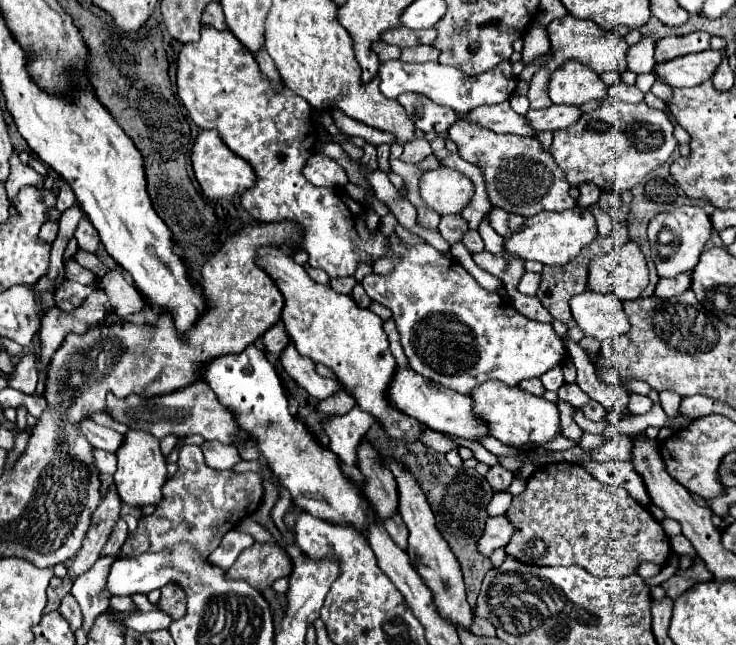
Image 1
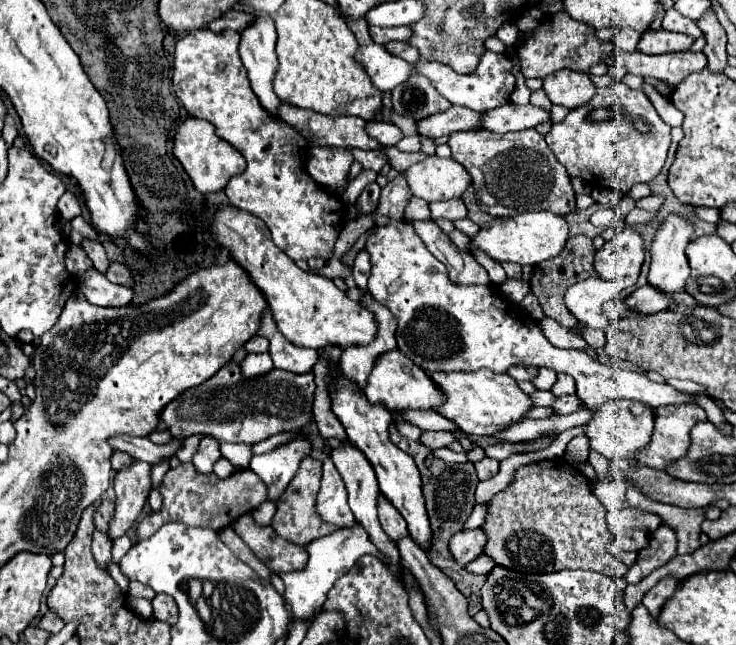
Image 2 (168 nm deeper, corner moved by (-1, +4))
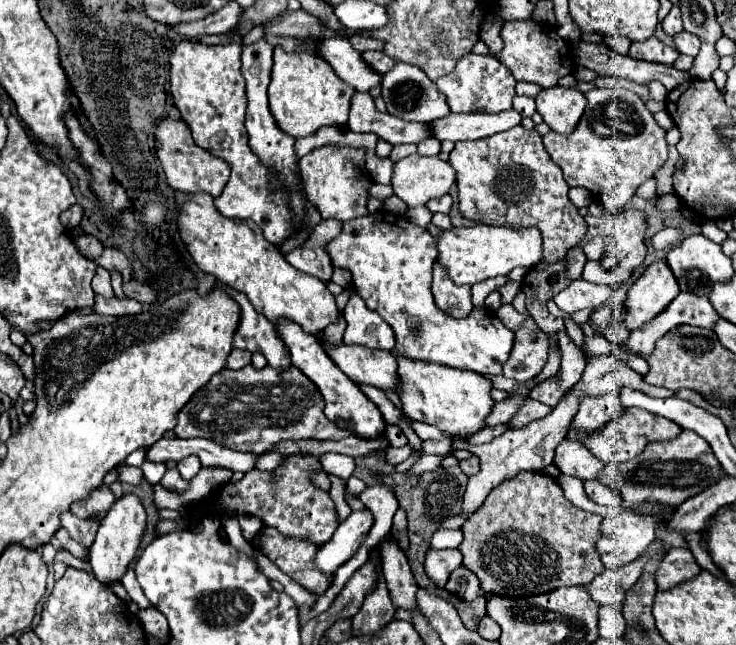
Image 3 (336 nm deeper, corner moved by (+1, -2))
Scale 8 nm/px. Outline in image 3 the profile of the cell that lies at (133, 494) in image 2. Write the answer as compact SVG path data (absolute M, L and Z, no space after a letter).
M129 493L129 495L123 495L121 499L117 499L113 503L113 507L109 509L109 513L101 519L101 525L99 525L99 531L97 531L95 543L91 545L89 555L91 555L91 567L95 571L95 577L103 585L107 585L113 579L121 579L121 575L133 561L141 535L143 535L143 529L145 529L145 517L147 515L145 515L145 509L143 509L139 497Z

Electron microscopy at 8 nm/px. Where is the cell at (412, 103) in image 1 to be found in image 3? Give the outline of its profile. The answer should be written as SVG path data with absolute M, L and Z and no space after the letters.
M397 63L389 73L383 75L383 101L387 105L387 111L403 121L417 121L417 123L429 123L441 117L447 117L449 105L445 97L437 91L435 83L419 69L407 63Z

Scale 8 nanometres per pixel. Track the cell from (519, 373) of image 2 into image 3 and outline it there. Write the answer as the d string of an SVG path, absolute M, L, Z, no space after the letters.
M527 319L519 331L515 331L513 351L503 365L503 375L515 381L529 381L539 375L549 357L547 335Z

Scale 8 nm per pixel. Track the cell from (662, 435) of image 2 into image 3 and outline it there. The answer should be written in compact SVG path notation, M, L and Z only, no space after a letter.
M631 407L631 409L623 409L623 415L607 423L607 427L601 429L599 433L587 435L583 439L583 445L605 463L625 463L625 461L637 459L643 453L643 447L647 447L647 443L675 439L675 435L679 435L681 431L683 429L677 423L671 423L669 419L663 419L651 411Z

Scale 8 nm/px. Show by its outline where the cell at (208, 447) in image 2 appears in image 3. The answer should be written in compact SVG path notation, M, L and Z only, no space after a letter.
M191 455L191 457L187 457L187 459L183 459L183 461L177 463L177 469L179 469L179 473L181 473L183 479L193 479L201 471L201 467L203 465L199 463L199 459L195 459L195 455Z

